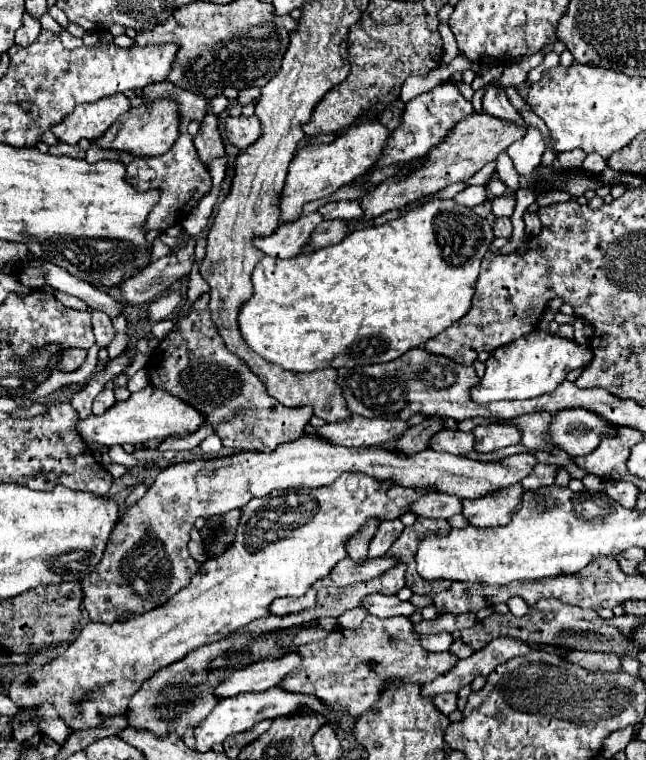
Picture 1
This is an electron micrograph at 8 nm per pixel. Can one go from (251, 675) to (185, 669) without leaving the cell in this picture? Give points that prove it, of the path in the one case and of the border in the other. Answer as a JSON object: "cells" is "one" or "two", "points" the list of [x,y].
{"cells":"two","points":[[219,699],[215,695],[216,686],[219,686],[220,682],[225,681],[230,674],[243,670],[251,663]]}

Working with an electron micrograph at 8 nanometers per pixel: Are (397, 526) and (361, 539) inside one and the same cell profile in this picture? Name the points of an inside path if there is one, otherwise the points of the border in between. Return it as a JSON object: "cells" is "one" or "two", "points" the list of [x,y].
{"cells":"two","points":[[369,559],[368,550],[370,542],[374,539],[374,536],[376,535],[376,532],[378,531],[378,528],[380,527],[380,524],[383,521]]}

